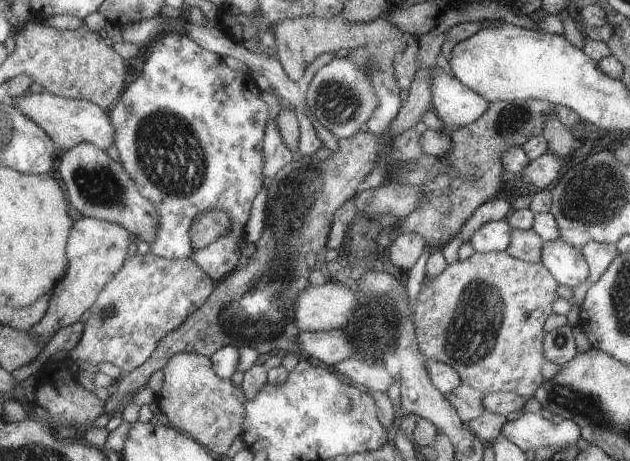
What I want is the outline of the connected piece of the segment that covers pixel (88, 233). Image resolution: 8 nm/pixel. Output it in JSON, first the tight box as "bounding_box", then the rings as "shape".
{"bounding_box":[32,216,131,340],"shape":[[[78,216],[70,233],[67,250],[68,272],[50,294],[49,310],[45,318],[33,326],[32,337],[34,339],[52,340],[60,329],[78,322],[82,315],[94,306],[102,287],[107,285],[108,281],[112,281],[112,277],[124,266],[131,243],[130,235],[124,227],[116,223]]]}

